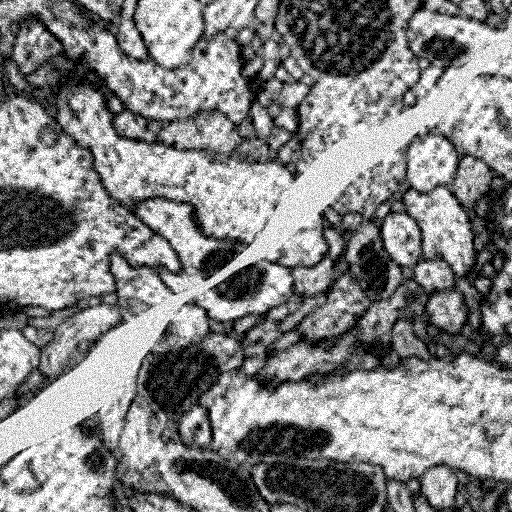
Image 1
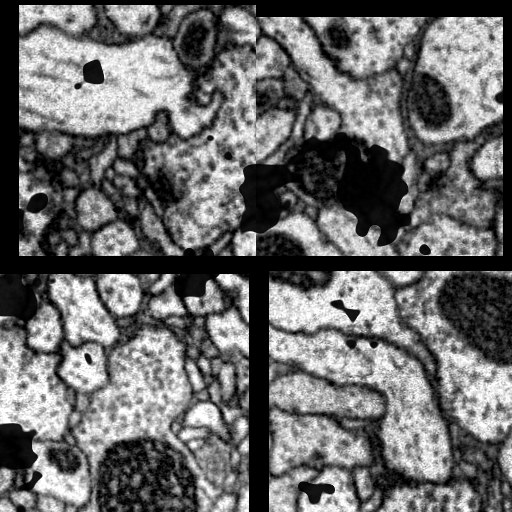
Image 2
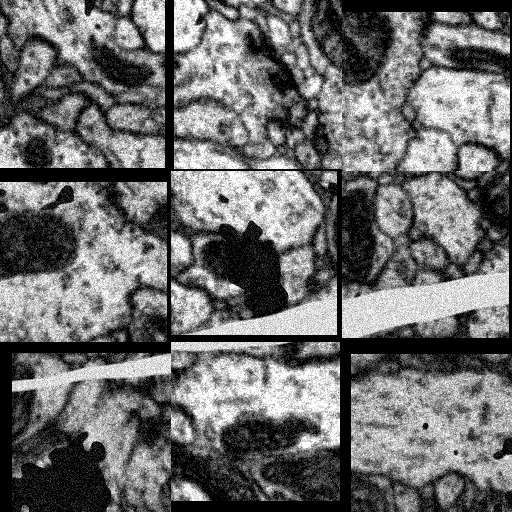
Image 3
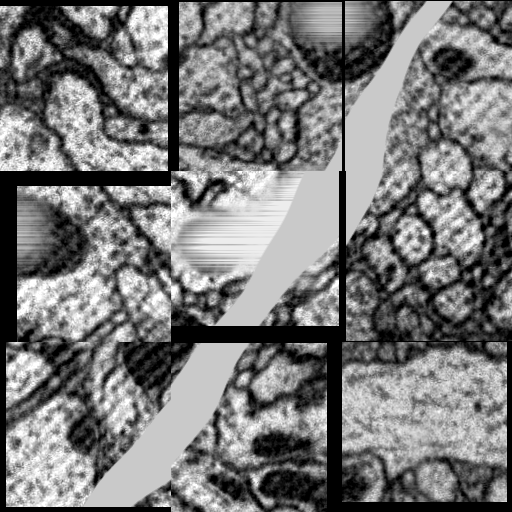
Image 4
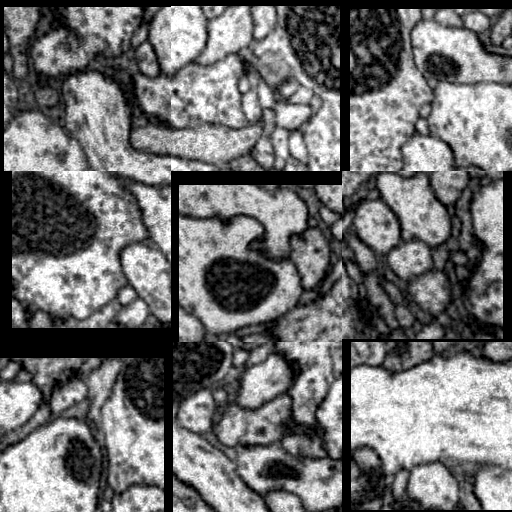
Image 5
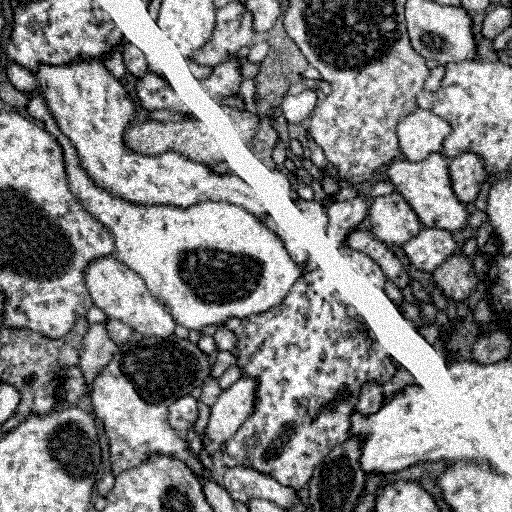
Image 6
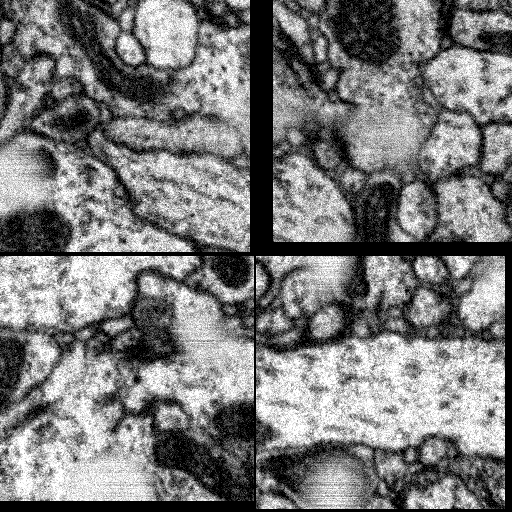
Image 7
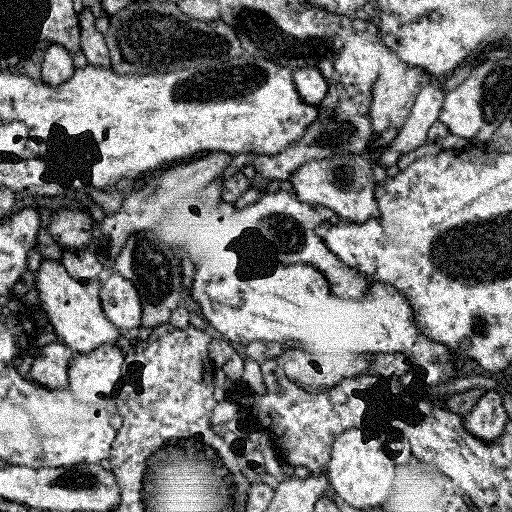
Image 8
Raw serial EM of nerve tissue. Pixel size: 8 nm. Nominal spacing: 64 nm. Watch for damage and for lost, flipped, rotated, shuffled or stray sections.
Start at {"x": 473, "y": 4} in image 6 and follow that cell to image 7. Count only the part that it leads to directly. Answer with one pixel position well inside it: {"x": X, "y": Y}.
{"x": 511, "y": 1}

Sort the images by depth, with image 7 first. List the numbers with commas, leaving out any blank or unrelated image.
7, 3, 8, 1, 4, 5, 2, 6

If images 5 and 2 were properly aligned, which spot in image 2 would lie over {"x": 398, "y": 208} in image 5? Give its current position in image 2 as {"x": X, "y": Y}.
{"x": 94, "y": 306}

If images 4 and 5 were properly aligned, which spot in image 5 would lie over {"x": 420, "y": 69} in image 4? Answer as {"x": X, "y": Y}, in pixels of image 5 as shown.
{"x": 415, "y": 71}

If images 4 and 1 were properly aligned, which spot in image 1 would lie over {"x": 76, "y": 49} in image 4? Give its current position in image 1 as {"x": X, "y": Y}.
{"x": 80, "y": 36}

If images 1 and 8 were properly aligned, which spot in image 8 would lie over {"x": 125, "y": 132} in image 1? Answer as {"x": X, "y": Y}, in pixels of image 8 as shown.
{"x": 394, "y": 358}

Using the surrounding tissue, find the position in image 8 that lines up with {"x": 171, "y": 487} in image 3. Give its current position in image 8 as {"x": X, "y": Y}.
{"x": 317, "y": 22}

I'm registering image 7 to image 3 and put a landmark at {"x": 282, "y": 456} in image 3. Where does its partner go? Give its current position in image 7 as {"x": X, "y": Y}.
{"x": 273, "y": 450}

